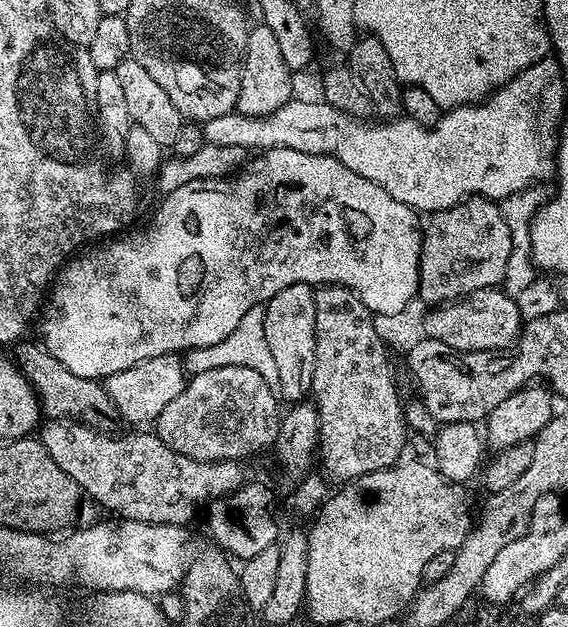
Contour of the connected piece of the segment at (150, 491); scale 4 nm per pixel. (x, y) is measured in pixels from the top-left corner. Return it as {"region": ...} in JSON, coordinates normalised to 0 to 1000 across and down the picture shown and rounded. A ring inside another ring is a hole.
{"region":[[[113,668],[81,670],[70,679],[70,703],[77,715],[85,718],[85,727],[92,727],[92,734],[99,734],[99,742],[120,753],[120,759],[127,759],[127,766],[134,766],[134,772],[144,781],[146,789],[153,796],[158,794],[165,801],[174,801],[187,813],[195,813],[195,821],[206,823],[210,828],[225,833],[259,833],[261,836],[275,836],[276,839],[324,839],[333,841],[335,831],[349,820],[349,812],[368,809],[371,801],[384,794],[393,794],[396,788],[407,788],[410,781],[419,781],[424,775],[431,775],[437,767],[437,758],[424,735],[415,737],[354,737],[352,734],[338,734],[338,727],[324,727],[317,721],[310,721],[303,715],[296,715],[296,708],[289,708],[289,702],[280,699],[276,691],[264,689],[255,692],[255,684],[243,683],[238,692],[197,692],[199,689],[181,689],[165,686],[158,679],[146,679],[137,673],[118,673]]]}

